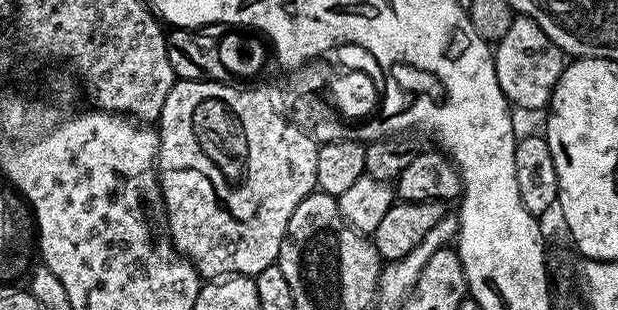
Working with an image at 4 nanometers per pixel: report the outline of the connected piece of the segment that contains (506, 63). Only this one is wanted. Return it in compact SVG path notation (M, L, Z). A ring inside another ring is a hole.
M515 27L495 45L493 62L497 68L499 87L510 102L515 103L518 110L519 108L544 110L551 99L555 83L567 64L566 54L562 53L560 47L548 39L542 40L542 45L536 45L537 37L539 38L539 33L536 28L529 27L524 33L521 27ZM524 41L526 45L522 49L517 49L517 45L523 44Z

